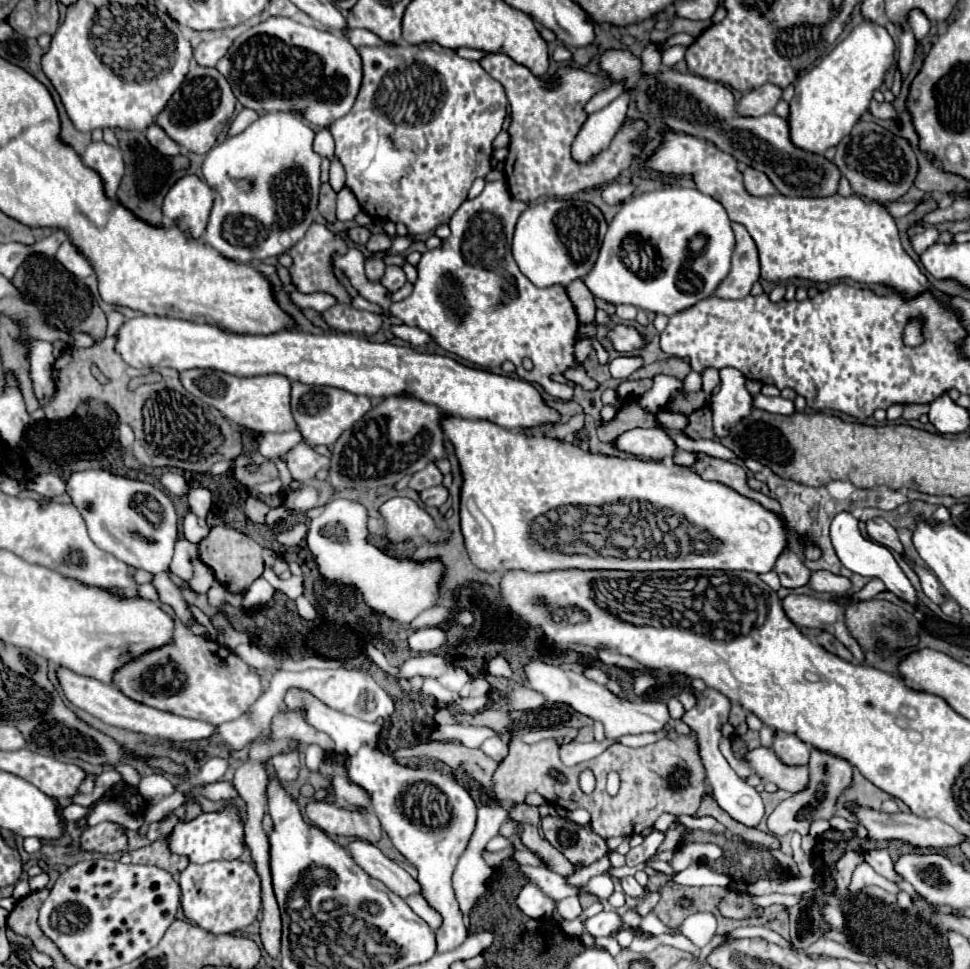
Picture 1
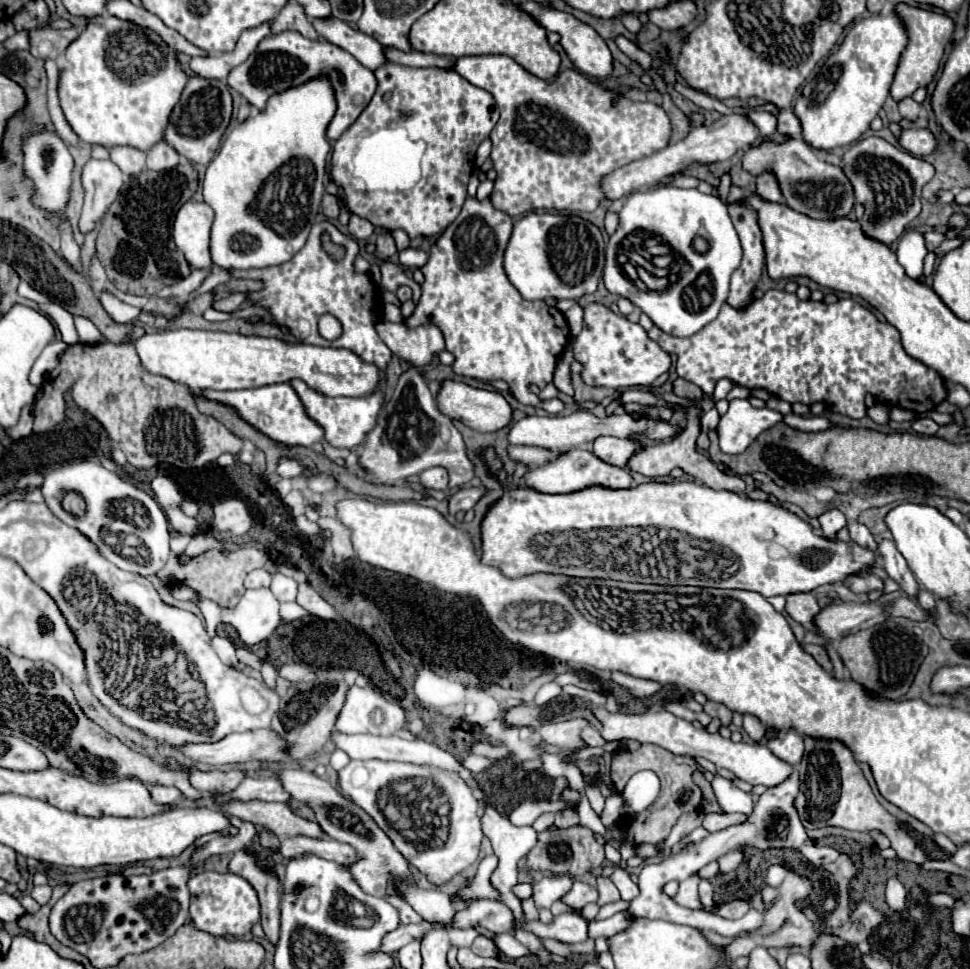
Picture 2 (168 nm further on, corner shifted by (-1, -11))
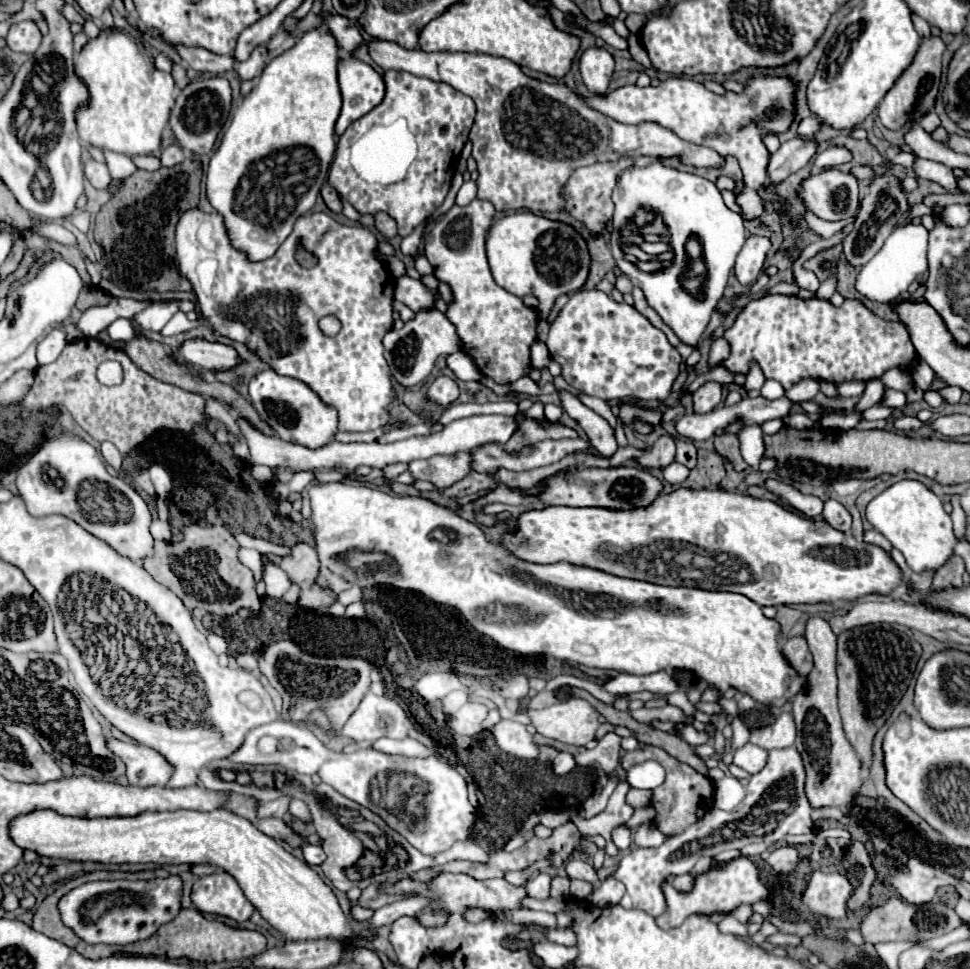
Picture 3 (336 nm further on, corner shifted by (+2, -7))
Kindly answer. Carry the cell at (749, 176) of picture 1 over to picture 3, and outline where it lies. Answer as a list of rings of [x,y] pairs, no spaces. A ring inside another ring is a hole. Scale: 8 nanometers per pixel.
[[[794,138],[784,142],[780,150],[770,156],[770,164],[768,164],[770,184],[776,186],[784,182],[790,174],[804,168],[810,162],[810,158],[816,154],[816,148],[818,148],[816,142],[806,138]]]

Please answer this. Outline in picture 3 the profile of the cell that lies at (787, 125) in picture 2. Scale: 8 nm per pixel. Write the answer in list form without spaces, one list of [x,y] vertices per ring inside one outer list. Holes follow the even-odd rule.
[[[810,116],[810,118],[806,118],[806,120],[802,120],[802,122],[800,122],[798,132],[800,132],[800,136],[804,136],[804,138],[812,138],[812,136],[814,136],[814,134],[816,134],[820,128],[822,128],[820,118]]]

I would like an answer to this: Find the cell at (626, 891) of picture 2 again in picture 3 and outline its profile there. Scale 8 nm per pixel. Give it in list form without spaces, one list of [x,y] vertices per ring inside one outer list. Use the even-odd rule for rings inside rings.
[[[608,878],[608,880],[604,880],[604,882],[602,882],[602,886],[600,886],[600,888],[596,888],[596,890],[592,892],[590,902],[592,902],[594,906],[604,908],[604,906],[618,904],[618,902],[620,902],[620,898],[622,898],[622,894],[624,894],[622,884],[620,884],[618,880],[614,880],[614,878]]]

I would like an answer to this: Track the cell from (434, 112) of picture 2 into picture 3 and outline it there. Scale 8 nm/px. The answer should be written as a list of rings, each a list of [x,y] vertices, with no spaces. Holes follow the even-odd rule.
[[[384,72],[386,98],[370,114],[348,126],[340,136],[334,160],[330,164],[328,182],[348,200],[360,214],[388,212],[398,222],[398,234],[408,236],[418,224],[422,224],[434,206],[440,206],[448,194],[454,164],[468,140],[470,126],[474,122],[474,102],[464,94],[458,94],[452,86],[442,82],[430,82],[410,72]]]

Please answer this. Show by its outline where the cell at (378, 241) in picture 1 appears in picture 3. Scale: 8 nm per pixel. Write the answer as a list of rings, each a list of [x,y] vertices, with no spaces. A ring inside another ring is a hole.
[[[378,212],[376,214],[376,228],[386,236],[386,238],[394,238],[398,234],[396,230],[396,220],[392,216],[388,216],[386,212]]]

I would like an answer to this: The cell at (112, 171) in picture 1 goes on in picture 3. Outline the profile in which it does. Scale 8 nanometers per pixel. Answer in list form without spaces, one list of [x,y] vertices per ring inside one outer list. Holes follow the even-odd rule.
[[[92,158],[84,164],[84,174],[86,174],[86,178],[90,180],[90,184],[94,188],[108,188],[108,184],[112,182],[106,164],[100,164],[100,162],[92,160]]]

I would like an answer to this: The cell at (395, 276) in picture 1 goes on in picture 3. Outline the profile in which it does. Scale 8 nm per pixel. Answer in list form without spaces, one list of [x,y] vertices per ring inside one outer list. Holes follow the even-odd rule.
[[[402,276],[396,278],[396,300],[406,304],[412,312],[420,312],[434,308],[438,294],[436,290],[430,290],[422,280]]]

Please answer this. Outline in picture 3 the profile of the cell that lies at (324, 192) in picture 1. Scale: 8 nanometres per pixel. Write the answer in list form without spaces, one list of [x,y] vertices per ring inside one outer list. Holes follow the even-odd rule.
[[[324,184],[324,186],[322,186],[322,198],[324,198],[326,206],[328,206],[332,212],[342,212],[340,196],[338,196],[338,192],[336,192],[330,184]]]

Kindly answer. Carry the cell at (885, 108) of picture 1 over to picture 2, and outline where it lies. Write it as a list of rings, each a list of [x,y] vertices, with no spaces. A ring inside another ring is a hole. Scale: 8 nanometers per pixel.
[[[907,128],[901,130],[899,134],[899,144],[911,152],[913,156],[927,156],[935,148],[935,138],[929,130],[917,130],[917,128]]]

